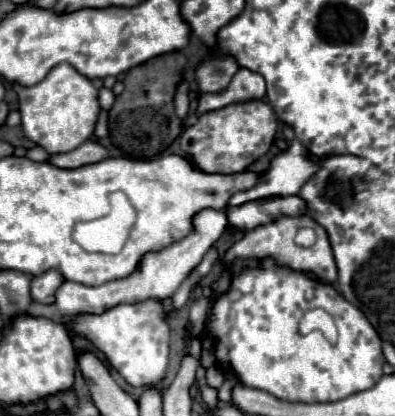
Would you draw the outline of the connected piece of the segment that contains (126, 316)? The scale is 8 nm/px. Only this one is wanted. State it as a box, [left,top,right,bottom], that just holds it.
[71,300,169,386]

